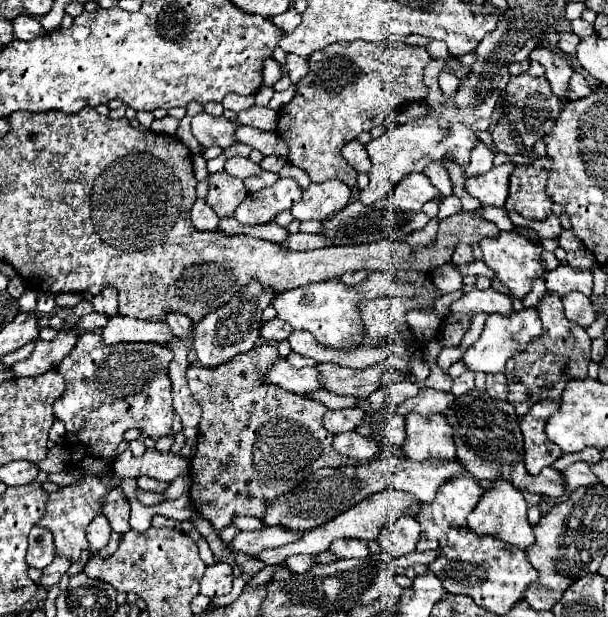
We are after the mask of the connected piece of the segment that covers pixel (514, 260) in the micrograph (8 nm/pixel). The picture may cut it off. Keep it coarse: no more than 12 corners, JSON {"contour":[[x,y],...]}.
{"contour":[[517,232],[481,240],[483,262],[523,300],[547,272],[543,246]]}

